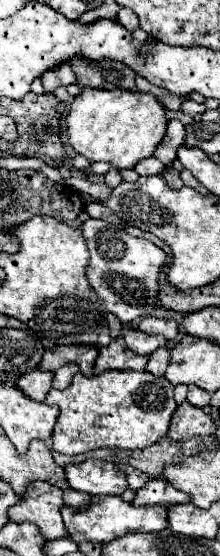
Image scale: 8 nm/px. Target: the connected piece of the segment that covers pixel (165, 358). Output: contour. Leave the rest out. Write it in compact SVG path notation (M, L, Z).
M159 348L149 356L145 372L151 372L153 376L163 376L167 364L169 364L169 348Z

